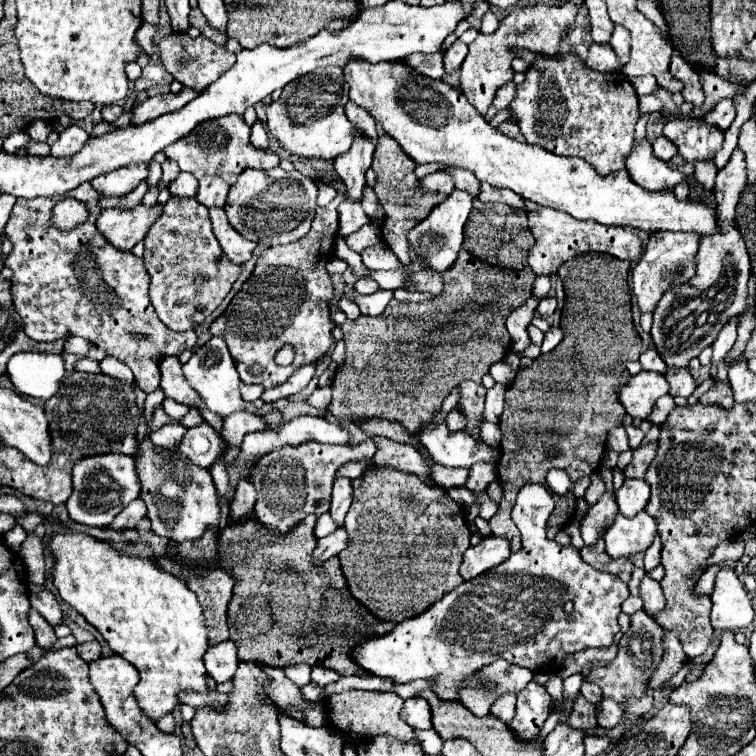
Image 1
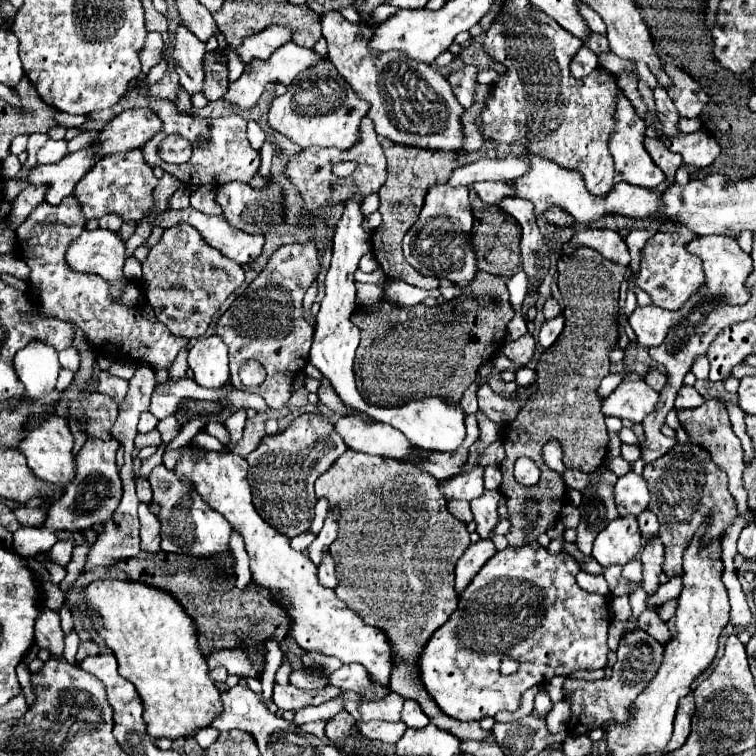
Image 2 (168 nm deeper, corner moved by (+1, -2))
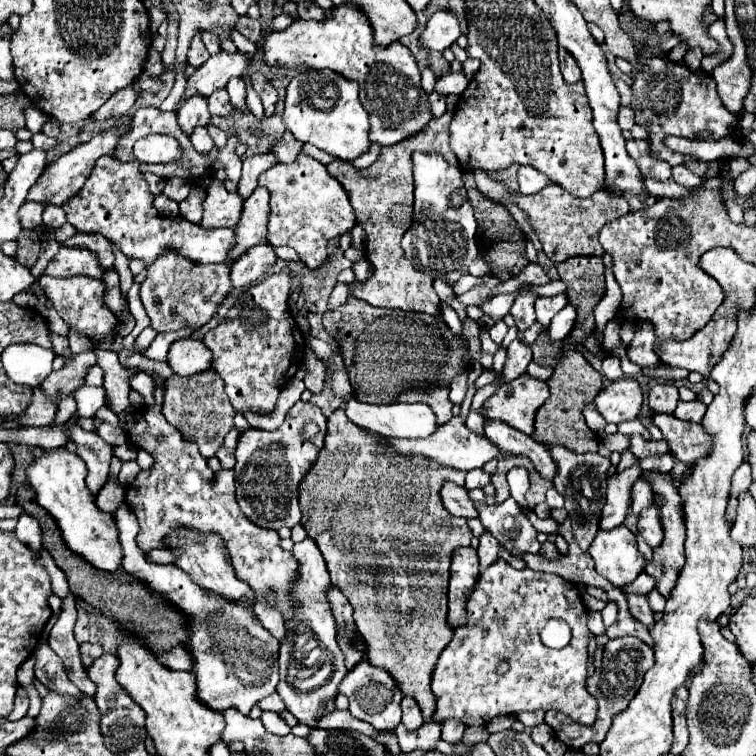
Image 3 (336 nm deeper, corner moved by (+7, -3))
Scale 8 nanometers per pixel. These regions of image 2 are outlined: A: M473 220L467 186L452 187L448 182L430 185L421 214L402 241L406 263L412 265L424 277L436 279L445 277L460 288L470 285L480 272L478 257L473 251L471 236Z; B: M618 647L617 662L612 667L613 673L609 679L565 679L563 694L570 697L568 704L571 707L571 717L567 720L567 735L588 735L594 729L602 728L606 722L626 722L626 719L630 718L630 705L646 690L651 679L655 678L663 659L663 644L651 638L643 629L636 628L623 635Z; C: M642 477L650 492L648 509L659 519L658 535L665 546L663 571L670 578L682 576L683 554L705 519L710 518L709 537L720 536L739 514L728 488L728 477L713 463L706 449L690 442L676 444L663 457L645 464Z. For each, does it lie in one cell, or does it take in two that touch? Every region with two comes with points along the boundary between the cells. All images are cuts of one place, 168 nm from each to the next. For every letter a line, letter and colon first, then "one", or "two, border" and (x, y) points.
A: one
B: one
C: one

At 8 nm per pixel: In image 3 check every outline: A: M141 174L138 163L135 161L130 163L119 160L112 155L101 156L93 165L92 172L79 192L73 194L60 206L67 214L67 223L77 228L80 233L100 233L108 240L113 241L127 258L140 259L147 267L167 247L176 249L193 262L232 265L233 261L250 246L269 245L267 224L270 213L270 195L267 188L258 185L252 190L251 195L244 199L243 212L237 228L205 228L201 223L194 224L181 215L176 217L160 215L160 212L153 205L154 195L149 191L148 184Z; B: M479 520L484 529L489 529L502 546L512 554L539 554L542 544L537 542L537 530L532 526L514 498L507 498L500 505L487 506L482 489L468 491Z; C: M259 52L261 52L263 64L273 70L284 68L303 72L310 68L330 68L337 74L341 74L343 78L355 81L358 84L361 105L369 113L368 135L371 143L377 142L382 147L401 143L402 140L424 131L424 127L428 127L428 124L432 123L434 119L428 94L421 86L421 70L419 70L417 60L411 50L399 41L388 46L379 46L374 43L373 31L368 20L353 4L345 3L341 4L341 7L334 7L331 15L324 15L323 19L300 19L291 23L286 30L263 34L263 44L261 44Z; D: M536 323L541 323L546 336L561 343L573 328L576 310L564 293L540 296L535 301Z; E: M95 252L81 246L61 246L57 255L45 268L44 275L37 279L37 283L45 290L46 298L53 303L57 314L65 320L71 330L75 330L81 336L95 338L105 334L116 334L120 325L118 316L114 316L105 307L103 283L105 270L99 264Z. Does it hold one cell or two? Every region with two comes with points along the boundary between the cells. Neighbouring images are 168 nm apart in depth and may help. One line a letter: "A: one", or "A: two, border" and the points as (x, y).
A: two, border (234, 229), (236, 244), (231, 249), (226, 263)
B: one
C: one
D: two, border (568, 303), (550, 320), (546, 329)
E: two, border (44, 275), (47, 274), (55, 277), (86, 275), (102, 282)

